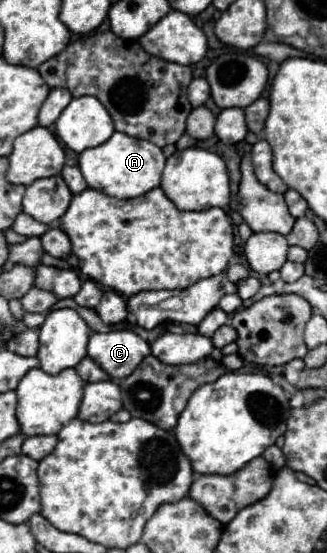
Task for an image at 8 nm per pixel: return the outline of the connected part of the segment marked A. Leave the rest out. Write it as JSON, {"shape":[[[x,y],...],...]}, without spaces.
{"shape":[[[115,132],[107,142],[95,148],[87,148],[79,156],[79,168],[89,188],[99,190],[107,196],[131,200],[147,194],[161,184],[161,174],[165,168],[165,156],[159,146],[147,140],[131,138],[123,132]]]}

